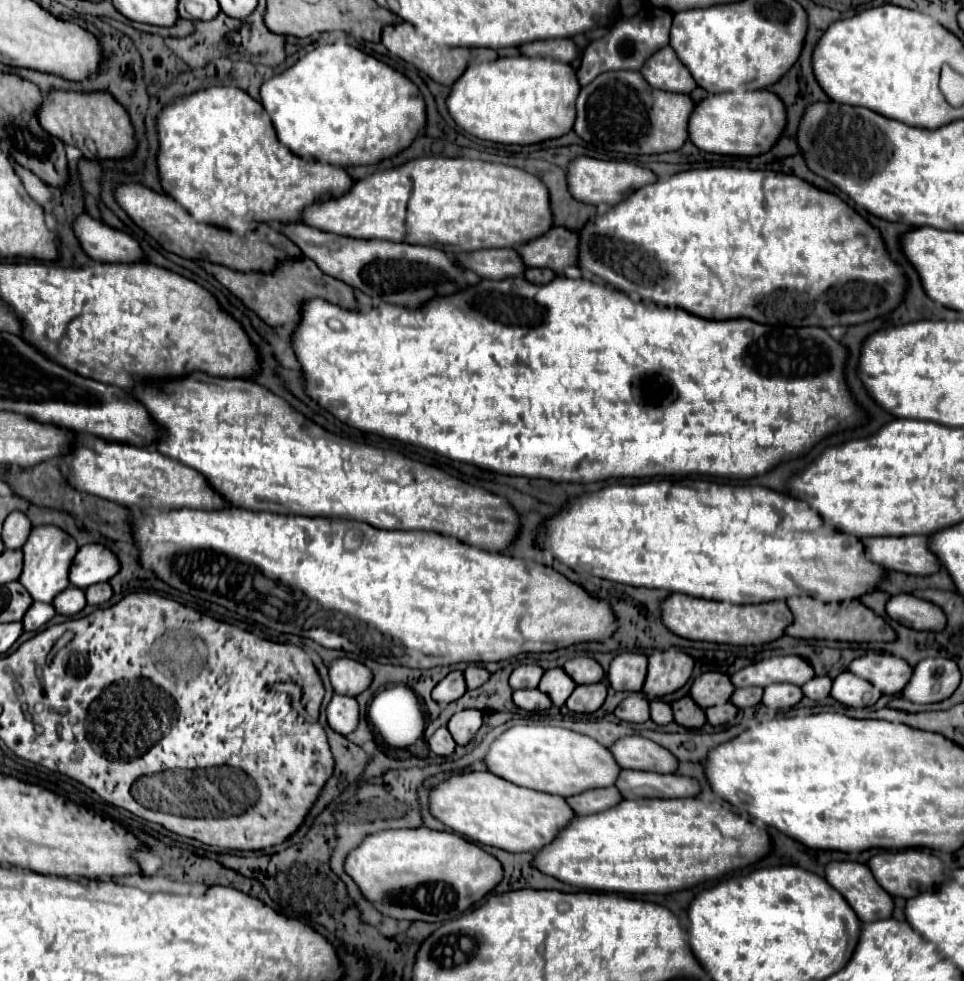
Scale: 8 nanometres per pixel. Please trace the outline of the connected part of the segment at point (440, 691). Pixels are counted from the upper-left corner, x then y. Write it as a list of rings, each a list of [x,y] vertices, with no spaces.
[[[453,671],[449,673],[443,681],[437,683],[437,687],[433,689],[433,699],[437,703],[453,703],[455,699],[461,699],[467,691],[467,685],[465,685],[465,679],[463,679],[463,673],[461,671]]]

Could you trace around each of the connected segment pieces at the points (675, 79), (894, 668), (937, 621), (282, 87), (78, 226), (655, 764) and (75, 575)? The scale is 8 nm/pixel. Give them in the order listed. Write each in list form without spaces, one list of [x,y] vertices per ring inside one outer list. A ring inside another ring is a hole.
[[[663,47],[661,51],[657,51],[645,63],[641,73],[655,89],[671,93],[691,93],[697,87],[689,69],[679,61],[677,53],[671,47]]]
[[[871,653],[855,659],[849,671],[873,683],[883,695],[899,695],[911,679],[911,665],[889,653]]]
[[[913,595],[891,597],[887,601],[887,615],[917,631],[943,631],[947,627],[947,617],[941,607]]]
[[[323,45],[323,47],[315,47],[313,51],[309,51],[305,57],[301,57],[293,67],[289,67],[285,73],[281,75],[275,75],[273,79],[265,81],[263,87],[261,87],[261,103],[267,111],[267,115],[271,117],[273,125],[275,125],[275,131],[277,131],[277,137],[279,141],[289,147],[295,155],[303,157],[303,159],[311,159],[311,161],[321,161],[321,163],[329,163],[329,165],[335,165],[335,167],[351,167],[351,165],[373,165],[373,163],[379,163],[383,159],[389,159],[401,151],[405,151],[419,135],[419,131],[425,129],[427,125],[427,113],[425,113],[425,99],[423,95],[419,97],[419,87],[409,81],[405,75],[401,75],[399,71],[395,71],[393,67],[385,65],[383,61],[377,61],[375,57],[351,47],[351,45]]]
[[[81,215],[75,223],[75,235],[85,253],[99,263],[131,263],[131,259],[147,261],[141,245],[127,233],[117,231],[89,215]]]
[[[625,737],[609,749],[615,755],[617,763],[625,769],[655,773],[675,773],[679,769],[679,759],[675,759],[671,751],[645,737]]]
[[[89,543],[79,549],[79,553],[73,559],[69,581],[79,587],[87,589],[89,585],[109,581],[113,575],[117,575],[121,569],[117,555],[99,543]]]

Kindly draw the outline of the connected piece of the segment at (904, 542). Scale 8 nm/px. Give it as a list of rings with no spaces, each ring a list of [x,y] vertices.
[[[923,535],[871,537],[863,539],[863,545],[873,561],[889,567],[891,571],[933,575],[941,569],[937,557],[933,555],[933,551],[929,551],[929,539]]]

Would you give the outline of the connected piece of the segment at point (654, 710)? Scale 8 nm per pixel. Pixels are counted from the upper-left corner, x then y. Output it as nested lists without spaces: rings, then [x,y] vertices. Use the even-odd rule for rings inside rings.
[[[651,701],[651,719],[657,723],[657,725],[667,725],[673,721],[673,711],[671,711],[671,705],[669,703],[663,703],[663,701]]]

